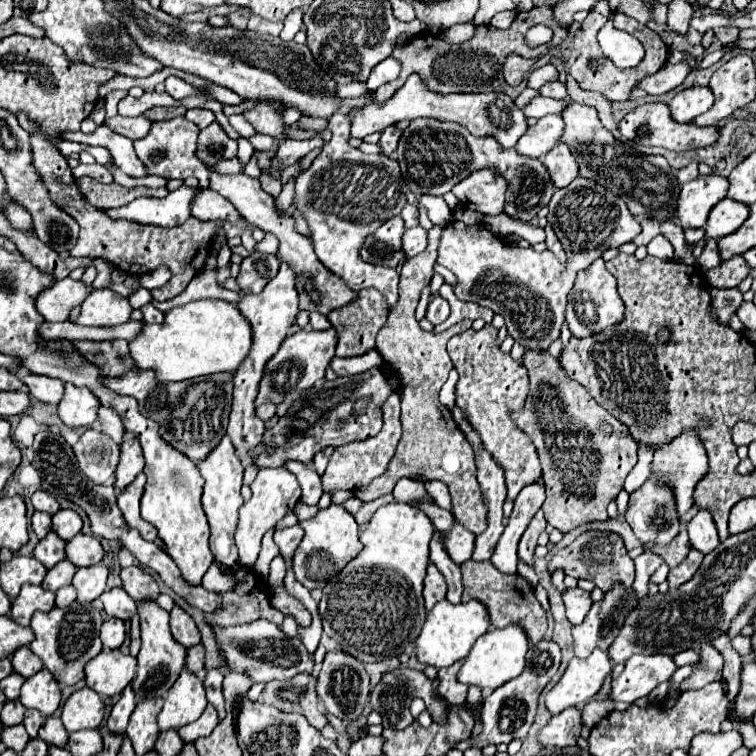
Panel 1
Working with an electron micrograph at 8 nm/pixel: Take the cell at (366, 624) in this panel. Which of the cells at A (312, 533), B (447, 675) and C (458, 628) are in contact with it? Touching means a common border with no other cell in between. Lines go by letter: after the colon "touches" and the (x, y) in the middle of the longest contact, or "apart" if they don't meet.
A: touches (350, 561)
B: apart
C: touches (420, 629)

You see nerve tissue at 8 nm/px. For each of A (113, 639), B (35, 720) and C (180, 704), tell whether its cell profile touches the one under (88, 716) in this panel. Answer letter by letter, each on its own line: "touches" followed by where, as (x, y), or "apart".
A: apart
B: apart
C: apart

